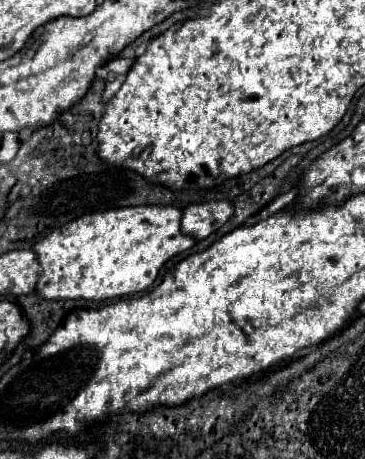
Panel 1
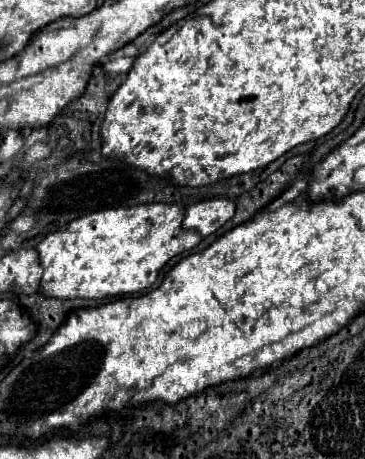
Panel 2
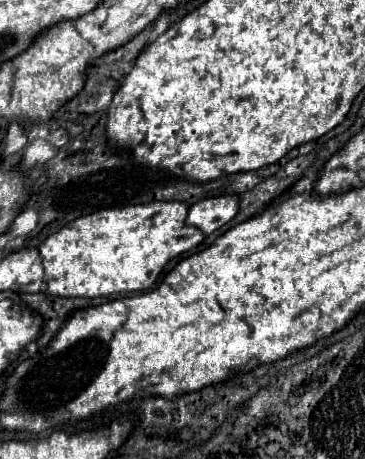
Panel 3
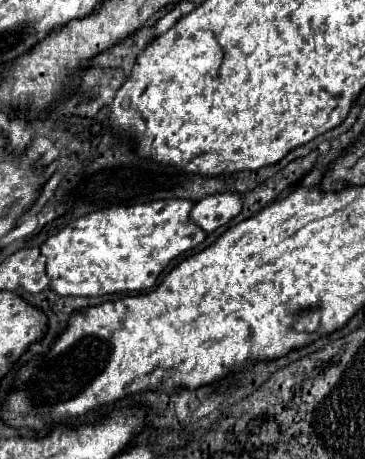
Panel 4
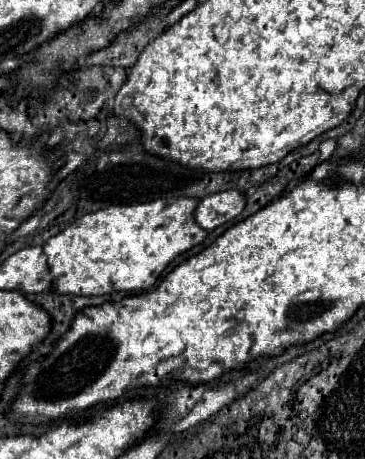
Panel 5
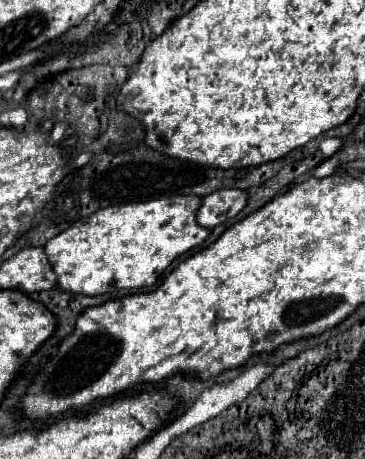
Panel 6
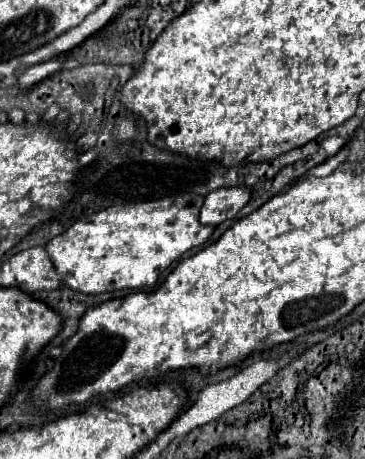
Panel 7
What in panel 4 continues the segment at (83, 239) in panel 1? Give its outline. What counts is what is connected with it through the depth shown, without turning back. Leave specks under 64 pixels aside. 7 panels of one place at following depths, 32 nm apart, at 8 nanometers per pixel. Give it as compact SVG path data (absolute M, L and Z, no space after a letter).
M170 198L110 206L74 220L40 248L46 256L50 290L60 296L104 296L152 288L170 260L206 238L190 220L192 206L192 200Z

